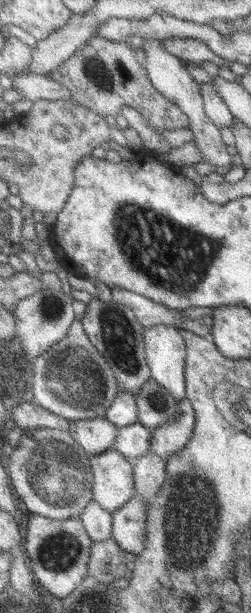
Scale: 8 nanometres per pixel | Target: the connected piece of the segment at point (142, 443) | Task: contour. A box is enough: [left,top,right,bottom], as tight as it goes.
[110,423,150,460]

